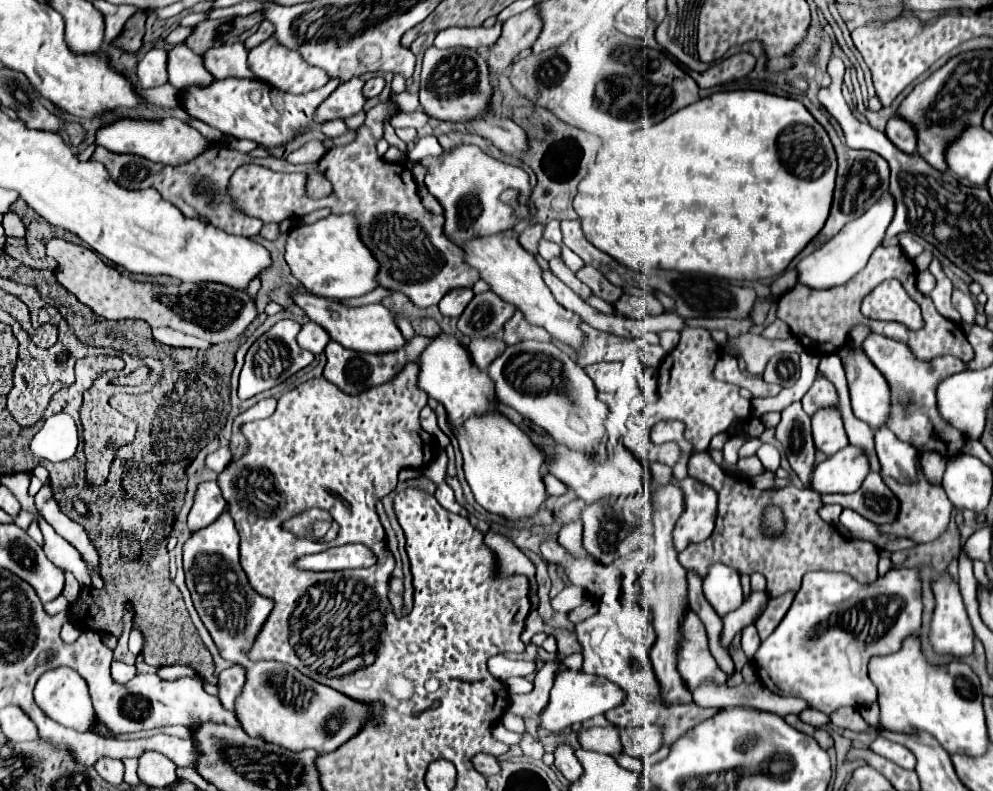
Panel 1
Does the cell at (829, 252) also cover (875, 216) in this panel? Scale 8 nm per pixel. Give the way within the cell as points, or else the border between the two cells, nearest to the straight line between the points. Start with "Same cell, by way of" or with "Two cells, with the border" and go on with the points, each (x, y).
Same cell, by way of (852, 237)

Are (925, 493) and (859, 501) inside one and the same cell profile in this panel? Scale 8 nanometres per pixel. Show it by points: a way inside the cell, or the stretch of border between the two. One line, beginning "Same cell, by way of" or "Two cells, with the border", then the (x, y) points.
Two cells, with the border (880, 526), (893, 524), (899, 520), (900, 510), (899, 497), (896, 497), (896, 494), (888, 487), (883, 478)

